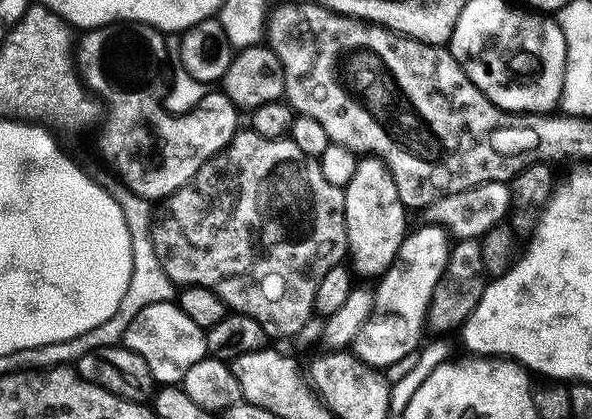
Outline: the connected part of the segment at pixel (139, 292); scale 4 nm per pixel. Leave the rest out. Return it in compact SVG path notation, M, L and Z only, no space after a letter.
M128 193L126 197L125 209L128 228L132 236L134 270L132 271L129 288L116 315L103 323L103 325L100 325L97 334L89 333L89 348L92 352L97 352L93 346L93 342L101 342L105 348L110 346L109 338L113 338L113 341L119 344L123 339L124 330L131 324L133 318L137 316L140 310L153 303L168 301L171 296L170 293L174 293L175 290L173 283L167 277L166 273L163 272L161 261L158 258L157 252L154 250L154 244L145 246L145 250L141 250L141 238L145 238L145 242L148 242L152 238L152 226L155 221L154 213L153 211L151 212L151 208L153 208L152 201L132 193Z

